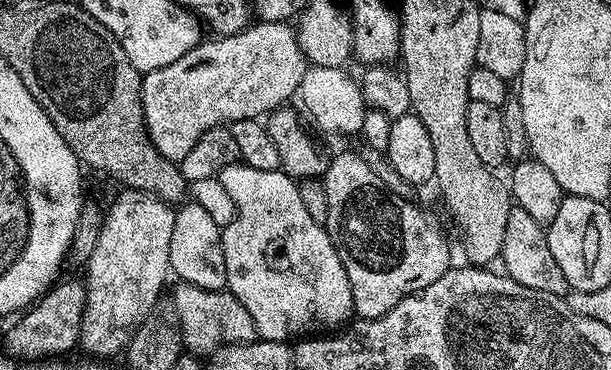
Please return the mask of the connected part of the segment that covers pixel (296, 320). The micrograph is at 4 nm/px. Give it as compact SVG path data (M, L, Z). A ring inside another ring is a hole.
M243 163L227 165L218 178L236 207L232 222L222 229L227 292L233 293L238 303L250 311L257 334L266 341L291 342L312 334L328 335L347 326L354 317L352 284L327 228L314 223L302 204L299 184L280 169L254 171L254 167Z

